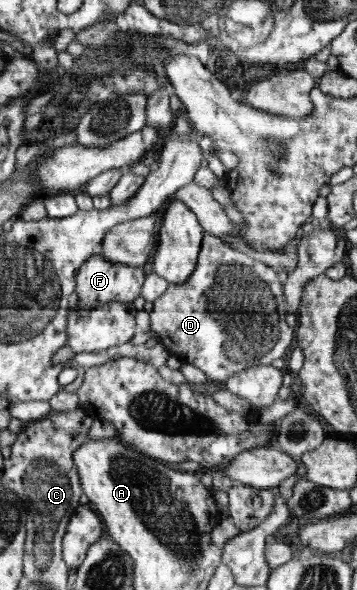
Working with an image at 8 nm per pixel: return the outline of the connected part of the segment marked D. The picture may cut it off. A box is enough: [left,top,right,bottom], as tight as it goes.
[149,232,294,385]

